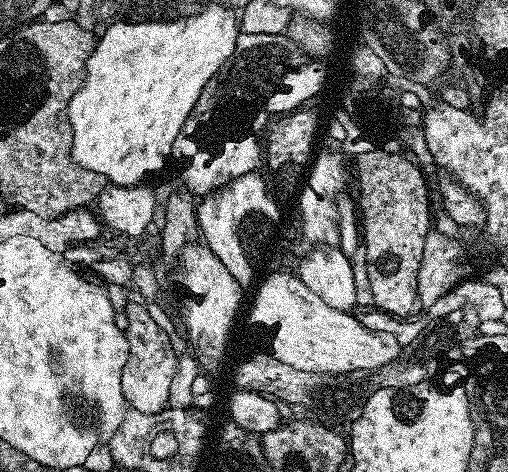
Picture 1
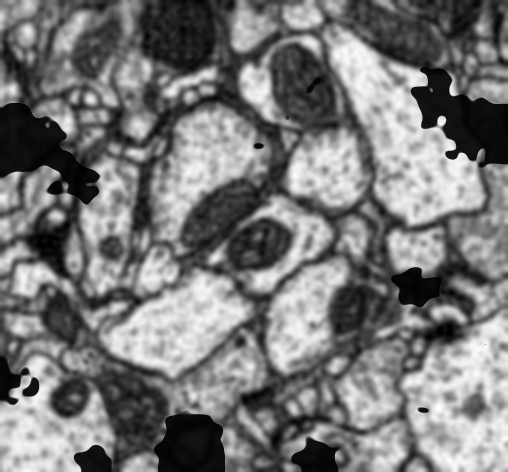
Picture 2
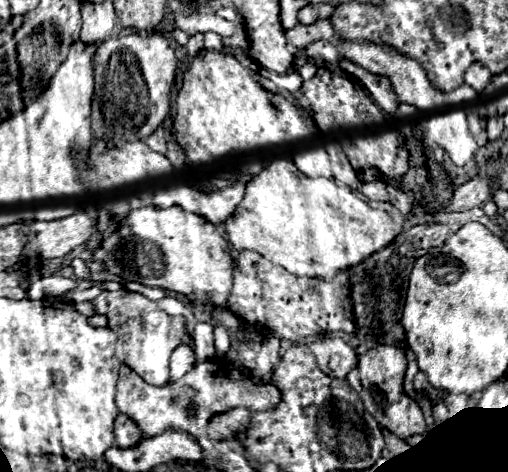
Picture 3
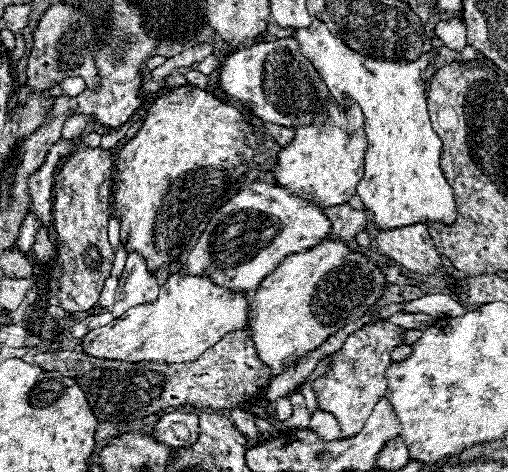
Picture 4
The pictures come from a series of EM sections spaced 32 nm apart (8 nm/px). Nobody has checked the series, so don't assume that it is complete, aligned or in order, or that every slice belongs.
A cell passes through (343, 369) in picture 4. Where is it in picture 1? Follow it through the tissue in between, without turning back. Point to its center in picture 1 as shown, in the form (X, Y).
(147, 377)

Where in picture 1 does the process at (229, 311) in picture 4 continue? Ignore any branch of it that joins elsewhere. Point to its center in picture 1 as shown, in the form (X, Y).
(316, 339)

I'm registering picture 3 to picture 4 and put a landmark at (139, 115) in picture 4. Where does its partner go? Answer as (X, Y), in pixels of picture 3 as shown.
(255, 69)

